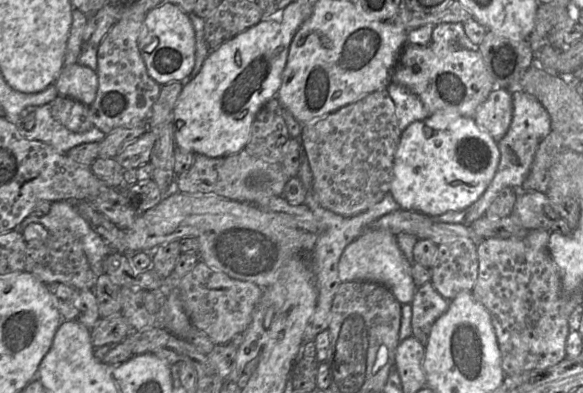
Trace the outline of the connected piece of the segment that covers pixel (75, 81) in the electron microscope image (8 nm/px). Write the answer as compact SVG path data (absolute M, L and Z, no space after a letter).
M74 63L63 66L54 83L58 95L90 106L98 89L98 76L91 68Z

